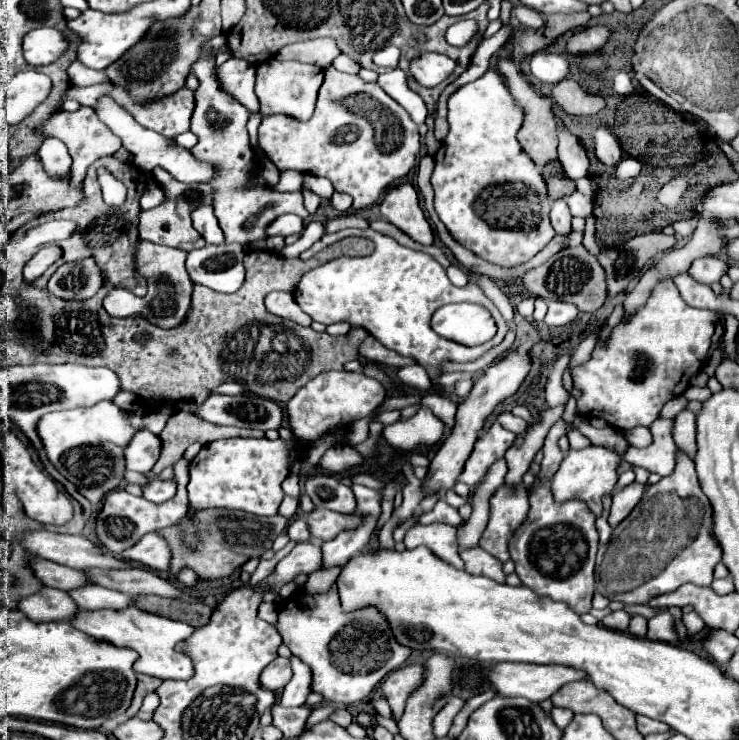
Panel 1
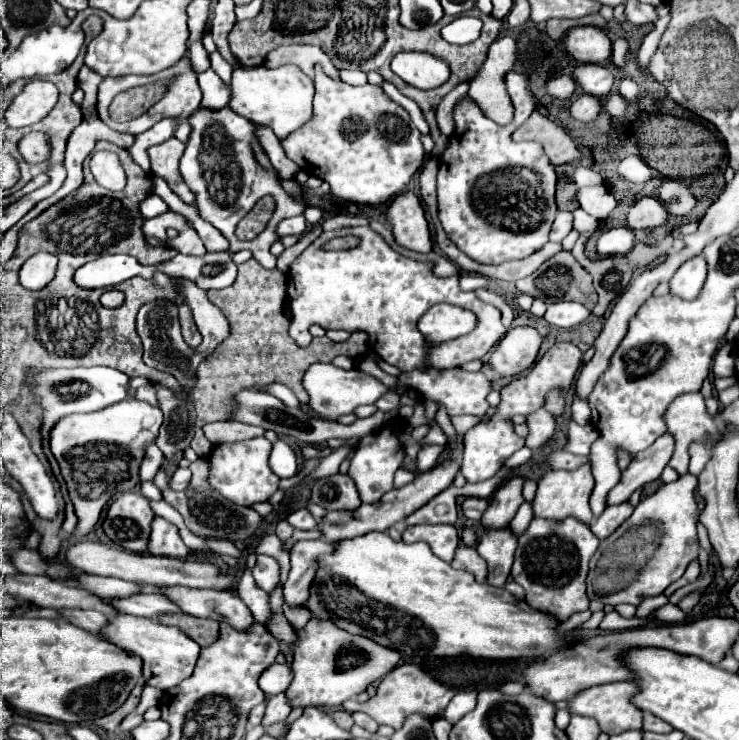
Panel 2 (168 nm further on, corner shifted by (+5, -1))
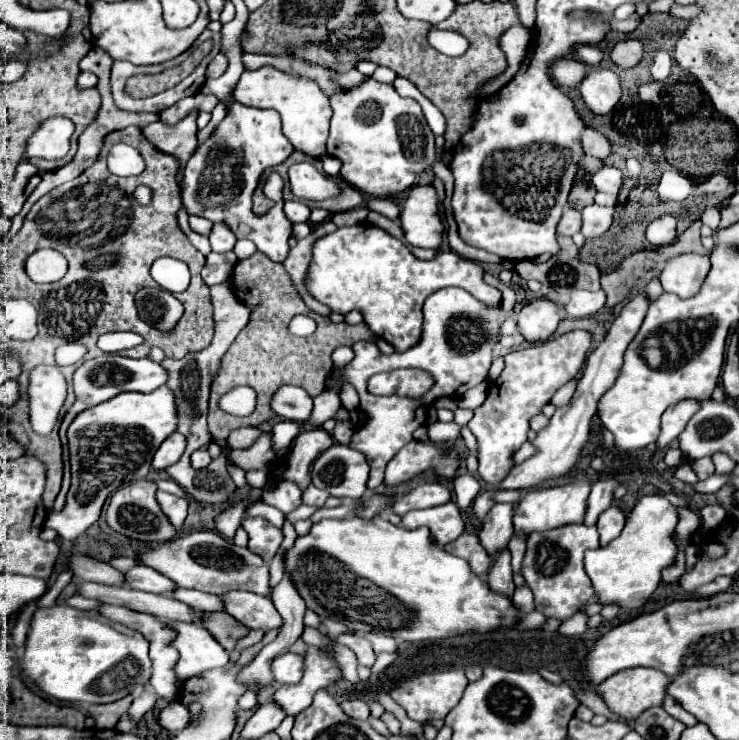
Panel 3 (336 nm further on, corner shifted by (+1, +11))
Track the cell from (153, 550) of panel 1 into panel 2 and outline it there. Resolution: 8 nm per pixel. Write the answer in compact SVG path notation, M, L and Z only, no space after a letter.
M156 516L148 540L148 554L152 556L172 556L172 558L186 558L188 548L184 546L178 528L168 520Z

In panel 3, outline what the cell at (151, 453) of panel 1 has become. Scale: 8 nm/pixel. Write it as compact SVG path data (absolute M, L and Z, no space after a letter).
M174 432L174 434L170 434L162 442L162 446L158 448L158 452L154 454L152 466L156 470L168 468L168 466L172 466L172 464L176 464L180 460L180 456L184 454L184 450L186 450L186 438L180 432Z

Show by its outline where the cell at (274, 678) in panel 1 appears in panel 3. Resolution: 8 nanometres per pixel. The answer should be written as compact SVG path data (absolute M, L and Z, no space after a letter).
M286 652L272 662L272 674L280 684L298 684L304 674L304 658L300 654Z

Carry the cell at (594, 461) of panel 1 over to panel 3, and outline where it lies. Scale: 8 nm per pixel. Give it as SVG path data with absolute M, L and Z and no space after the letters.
M578 474L576 480L568 486L550 488L550 490L542 490L542 492L526 492L526 496L522 498L522 502L516 508L516 514L512 518L514 534L530 536L532 532L544 532L550 528L560 528L564 524L582 522L584 512L586 512L586 496L588 494L590 494L590 484L584 474Z

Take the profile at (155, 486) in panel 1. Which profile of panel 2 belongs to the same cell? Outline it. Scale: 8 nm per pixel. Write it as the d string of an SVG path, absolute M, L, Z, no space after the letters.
M178 468L178 470L172 474L172 478L170 478L170 482L168 482L168 488L170 488L170 490L186 490L188 480L190 480L190 470L188 470L188 468Z

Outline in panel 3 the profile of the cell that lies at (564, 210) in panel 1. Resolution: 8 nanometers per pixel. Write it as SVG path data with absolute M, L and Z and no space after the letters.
M566 208L562 214L562 220L558 224L558 234L560 236L574 236L582 228L582 216L574 208Z

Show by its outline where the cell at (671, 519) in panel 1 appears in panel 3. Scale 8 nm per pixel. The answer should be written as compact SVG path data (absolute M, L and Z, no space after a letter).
M644 496L628 514L626 526L618 538L614 538L604 548L586 552L584 568L592 580L592 588L600 604L616 604L620 610L634 610L646 604L660 584L662 568L674 562L678 548L670 536L674 534L676 524L678 514L666 496Z

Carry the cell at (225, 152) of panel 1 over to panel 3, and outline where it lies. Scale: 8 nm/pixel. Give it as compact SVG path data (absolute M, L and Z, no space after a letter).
M234 102L232 104L232 108L230 108L230 114L222 120L222 124L216 128L216 132L192 154L192 158L190 158L190 162L188 162L188 166L182 170L182 186L180 186L180 196L182 196L182 204L184 204L184 208L186 208L186 212L188 214L192 214L192 216L202 216L202 218L208 218L210 222L224 222L224 224L228 224L230 226L230 230L236 234L236 238L248 238L248 240L252 240L254 244L256 244L256 248L260 250L260 252L264 252L270 260L274 260L274 262L284 262L286 260L286 256L288 256L288 252L290 252L290 244L288 244L288 238L292 236L292 223L286 218L286 215L283 211L284 200L282 199L282 204L274 204L269 211L269 215L265 216L256 216L254 212L252 212L252 192L254 192L254 188L258 186L258 178L260 178L260 174L264 172L264 168L272 168L272 166L276 166L276 164L280 164L280 162L284 162L290 154L292 154L292 144L290 144L290 140L286 140L286 136L282 134L282 130L280 130L280 116L278 116L278 112L276 110L258 110L258 108L246 108L246 106L242 106L242 104L238 104L238 102Z

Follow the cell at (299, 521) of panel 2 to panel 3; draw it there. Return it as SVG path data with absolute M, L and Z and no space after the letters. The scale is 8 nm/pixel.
M310 484L306 490L304 490L304 494L302 494L302 498L304 498L304 504L312 504L312 506L324 506L324 502L328 500L328 492L324 492L324 490L320 490L320 488L316 488L314 484Z

